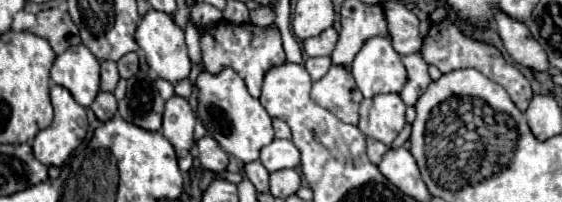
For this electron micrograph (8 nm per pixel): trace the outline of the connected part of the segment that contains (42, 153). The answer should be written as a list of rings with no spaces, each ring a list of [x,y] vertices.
[[[53,86],[51,88],[51,104],[53,104],[53,110],[55,110],[53,124],[49,128],[41,130],[35,136],[33,154],[45,166],[61,166],[71,156],[71,152],[81,144],[81,140],[85,138],[85,134],[87,134],[87,114],[85,114],[85,108],[79,106],[73,100],[71,92],[63,86]]]

